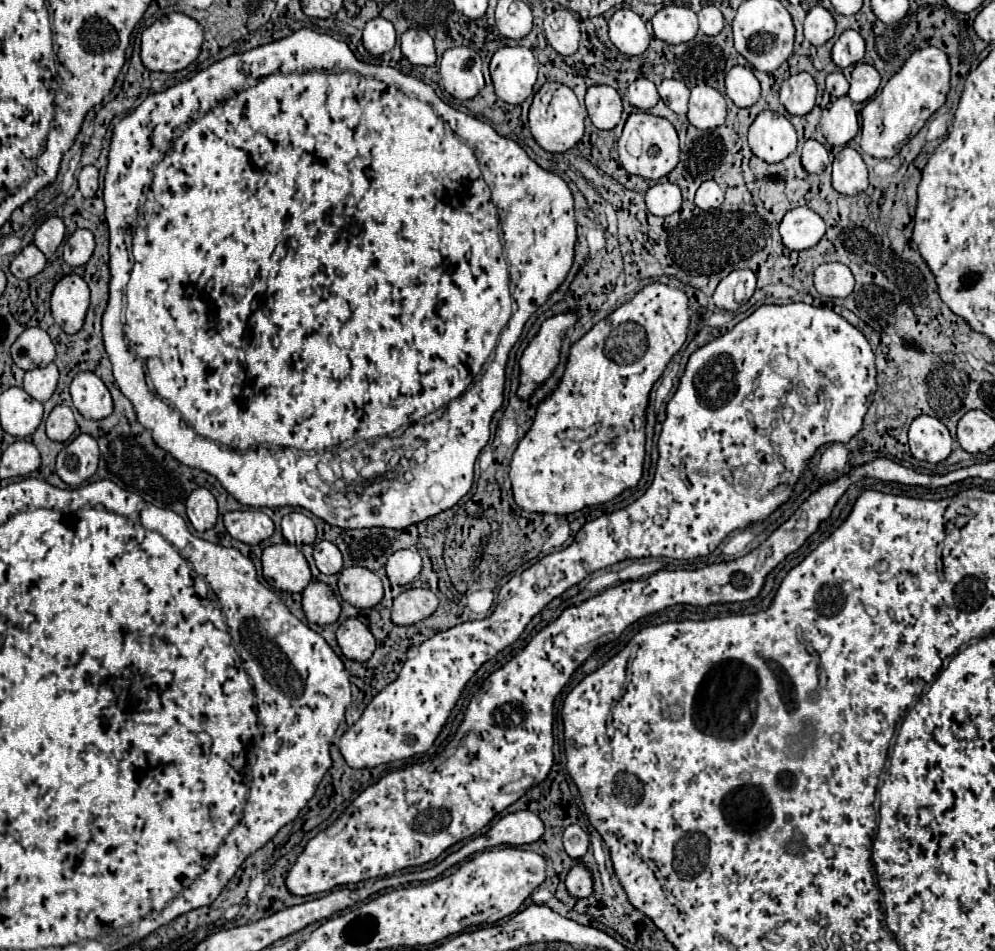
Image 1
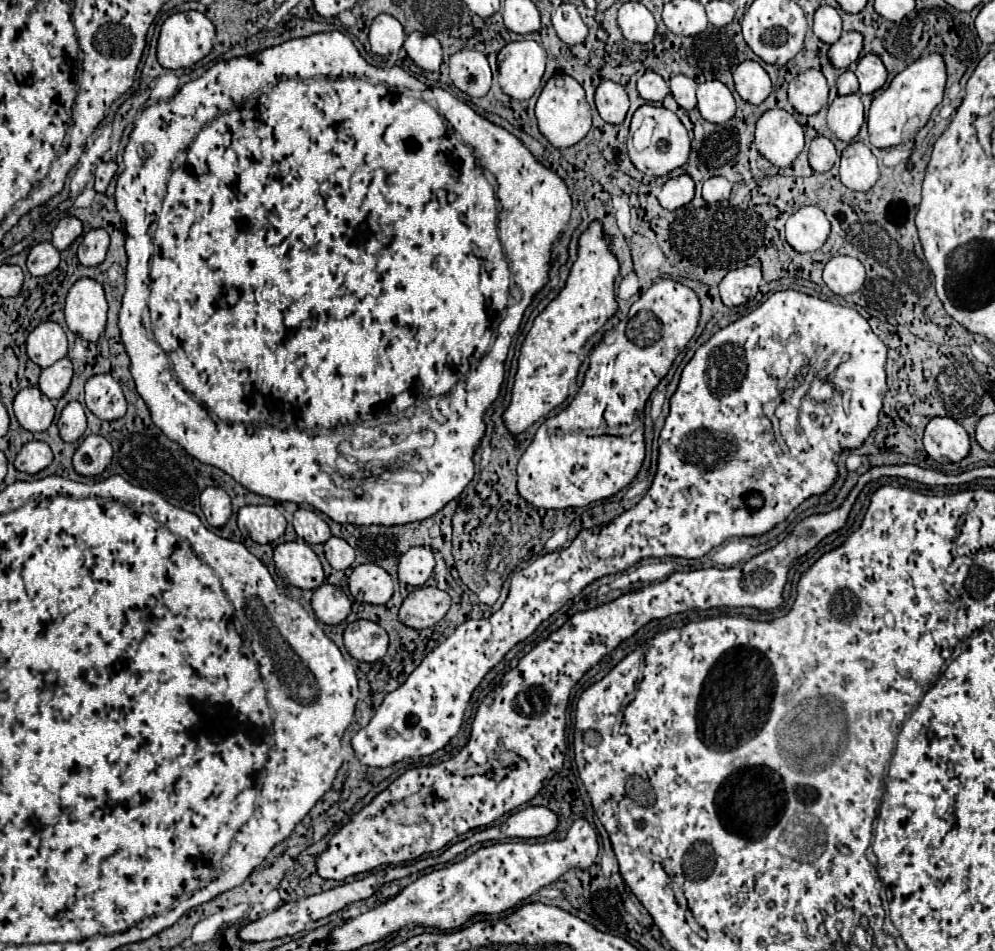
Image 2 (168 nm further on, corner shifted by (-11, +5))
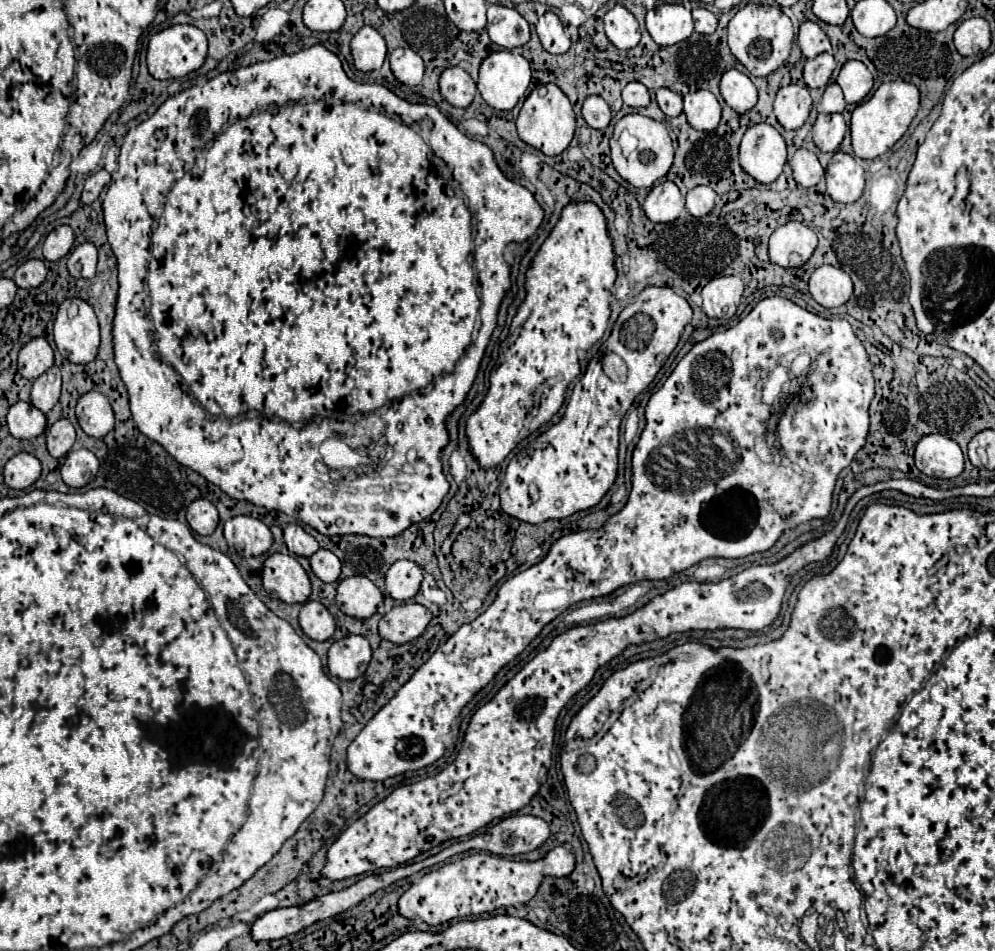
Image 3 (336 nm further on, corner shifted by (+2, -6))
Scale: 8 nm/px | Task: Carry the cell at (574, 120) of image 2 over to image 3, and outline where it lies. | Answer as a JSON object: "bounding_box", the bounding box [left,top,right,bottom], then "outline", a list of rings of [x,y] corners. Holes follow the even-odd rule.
{"bounding_box":[516,83,576,155],"outline":[[[554,83],[548,85],[538,85],[524,101],[520,115],[516,119],[518,135],[524,143],[530,147],[542,151],[544,155],[560,155],[572,141],[574,129],[576,129],[576,115],[572,111],[572,105],[568,97],[562,93],[562,89]]]}

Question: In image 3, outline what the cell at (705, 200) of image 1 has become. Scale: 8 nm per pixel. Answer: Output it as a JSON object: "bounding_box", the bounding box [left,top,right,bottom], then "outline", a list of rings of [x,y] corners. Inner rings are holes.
{"bounding_box":[686,185,716,217],"outline":[[[700,185],[686,195],[686,209],[692,217],[708,215],[714,207],[714,199],[716,199],[716,193],[712,189]]]}

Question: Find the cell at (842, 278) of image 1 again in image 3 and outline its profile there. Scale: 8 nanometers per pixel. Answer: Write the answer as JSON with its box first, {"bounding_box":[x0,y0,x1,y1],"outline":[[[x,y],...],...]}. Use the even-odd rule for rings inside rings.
{"bounding_box":[810,265,852,307],"outline":[[[822,265],[810,277],[810,295],[822,307],[840,307],[852,295],[852,279],[838,267]]]}

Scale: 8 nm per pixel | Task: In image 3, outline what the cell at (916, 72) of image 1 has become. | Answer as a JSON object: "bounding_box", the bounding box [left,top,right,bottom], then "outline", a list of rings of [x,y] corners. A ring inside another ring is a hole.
{"bounding_box":[850,81,920,159],"outline":[[[906,81],[882,83],[866,103],[860,103],[852,111],[850,131],[852,131],[854,155],[860,159],[876,159],[884,155],[908,131],[912,119],[918,113],[918,107],[920,107],[920,91],[914,83]]]}

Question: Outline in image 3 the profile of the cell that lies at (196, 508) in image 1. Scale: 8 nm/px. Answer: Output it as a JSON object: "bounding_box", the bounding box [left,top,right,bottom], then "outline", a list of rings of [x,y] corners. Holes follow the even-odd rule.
{"bounding_box":[186,499,218,535],"outline":[[[196,499],[188,505],[186,521],[198,535],[212,535],[218,527],[218,511],[208,499]]]}

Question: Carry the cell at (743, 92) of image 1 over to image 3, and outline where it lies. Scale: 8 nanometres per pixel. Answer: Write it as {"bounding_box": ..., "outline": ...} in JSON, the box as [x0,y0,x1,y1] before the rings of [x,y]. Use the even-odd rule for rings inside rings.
{"bounding_box":[720,69,758,113],"outline":[[[730,69],[722,75],[720,81],[720,95],[724,97],[726,105],[736,113],[750,111],[758,101],[758,91],[750,77],[738,69]]]}

